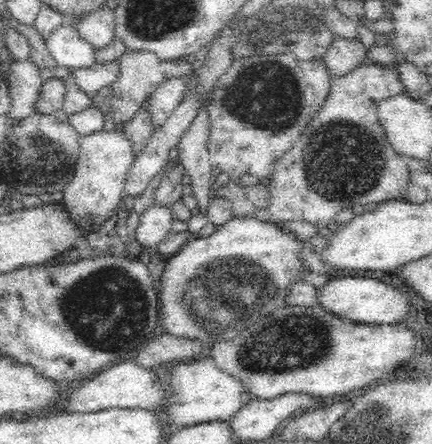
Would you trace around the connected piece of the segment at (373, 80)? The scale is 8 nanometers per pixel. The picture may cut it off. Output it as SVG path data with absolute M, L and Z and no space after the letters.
M366 61L347 72L335 73L331 77L327 96L318 113L303 129L303 134L287 150L271 159L265 178L269 198L265 206L254 209L253 218L275 226L290 221L302 221L324 230L337 212L352 208L353 204L369 206L403 198L408 185L408 158L387 146L385 134L375 114L379 99L403 92L398 72L392 66Z

